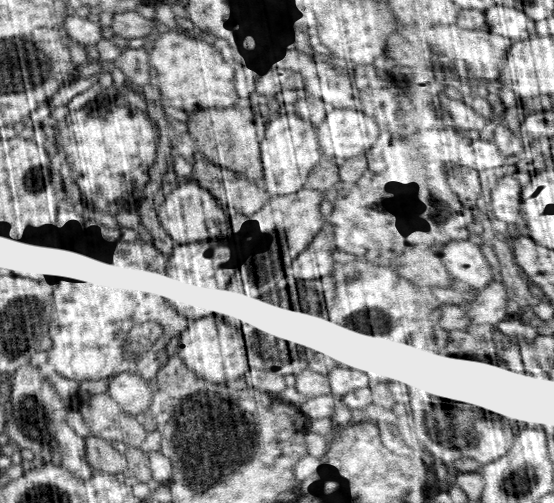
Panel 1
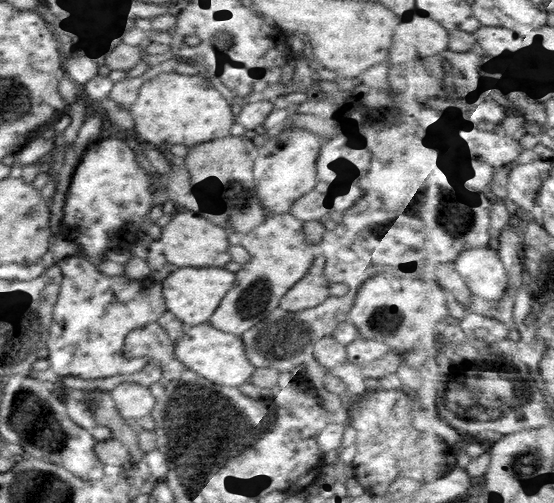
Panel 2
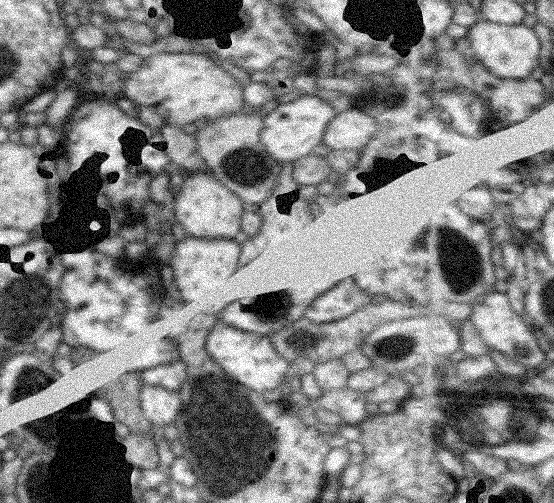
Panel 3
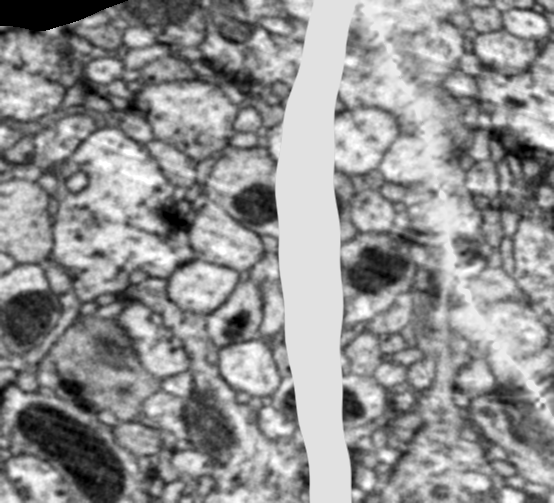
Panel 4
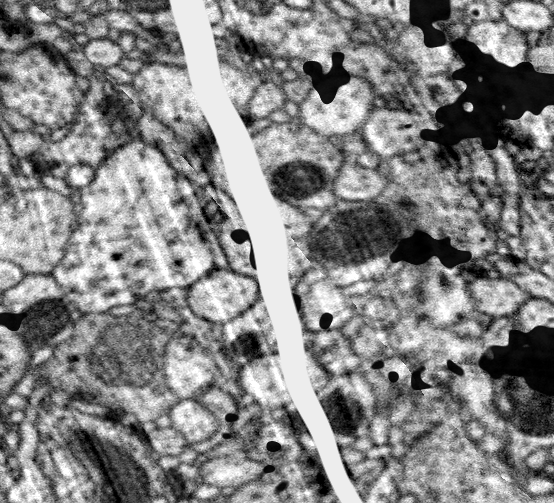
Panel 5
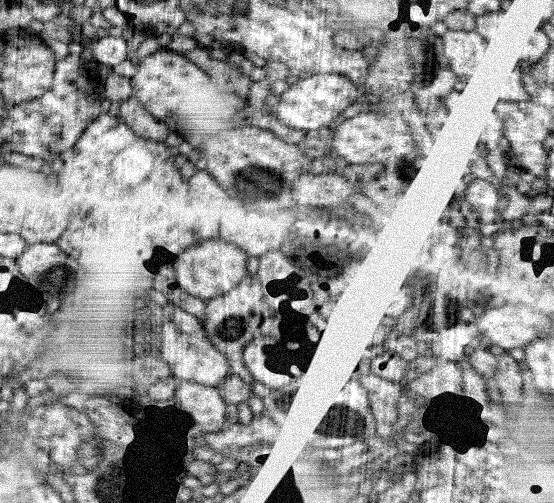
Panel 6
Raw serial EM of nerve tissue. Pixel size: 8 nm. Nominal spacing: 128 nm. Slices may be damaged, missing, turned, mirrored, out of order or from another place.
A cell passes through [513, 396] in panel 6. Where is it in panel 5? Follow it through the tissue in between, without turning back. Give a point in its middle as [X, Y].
[501, 335]

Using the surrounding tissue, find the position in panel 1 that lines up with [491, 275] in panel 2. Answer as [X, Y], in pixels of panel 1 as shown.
[483, 275]

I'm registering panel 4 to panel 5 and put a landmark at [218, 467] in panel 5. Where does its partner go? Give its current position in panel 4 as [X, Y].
[208, 459]

